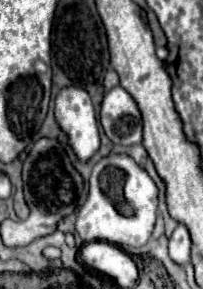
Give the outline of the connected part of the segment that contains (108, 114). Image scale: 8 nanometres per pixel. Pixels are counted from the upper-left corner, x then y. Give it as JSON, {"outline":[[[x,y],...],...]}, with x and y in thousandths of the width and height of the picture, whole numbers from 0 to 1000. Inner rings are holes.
{"outline":[[[581,294],[512,322],[493,426],[562,502],[660,502],[700,488],[700,412],[660,343]]]}

